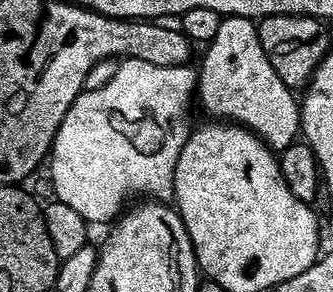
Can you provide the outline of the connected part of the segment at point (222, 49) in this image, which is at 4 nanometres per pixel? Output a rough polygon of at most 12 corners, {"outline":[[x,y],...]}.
{"outline":[[225,16],[198,64],[198,104],[297,143],[300,105],[257,21]]}

